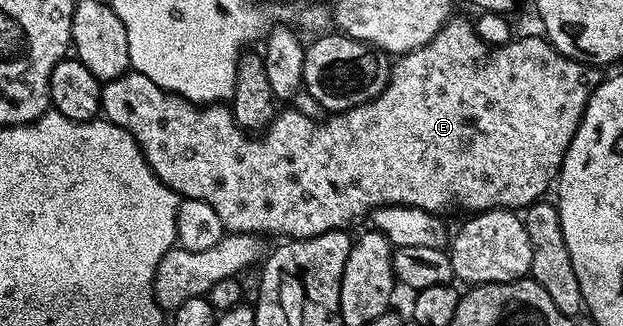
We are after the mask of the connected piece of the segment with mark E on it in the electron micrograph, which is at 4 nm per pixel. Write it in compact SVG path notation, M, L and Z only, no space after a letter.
M452 18L443 25L438 34L425 46L412 52L402 53L399 60L390 65L391 76L387 85L377 99L351 108L347 112L337 112L328 115L327 121L314 120L303 112L280 111L274 117L262 134L248 134L235 121L230 107L216 102L206 106L191 103L184 96L176 96L174 92L167 92L157 82L145 78L145 74L128 70L122 76L106 81L99 90L99 107L102 115L118 128L124 128L134 140L139 143L139 149L147 159L157 179L169 186L180 197L188 200L204 200L217 210L217 218L221 218L224 229L228 233L249 232L264 234L272 232L279 238L292 240L308 240L326 232L338 232L350 229L354 220L368 215L371 209L379 208L382 204L408 204L434 214L442 213L442 208L473 208L471 210L510 209L523 210L528 204L536 203L539 196L547 187L552 187L553 181L559 175L564 154L575 137L580 122L583 120L584 110L591 99L591 93L600 83L601 75L589 68L586 63L572 60L556 51L546 37L536 36L516 37L501 47L493 48L484 44L481 37L475 32L474 23L470 19L458 20Z

